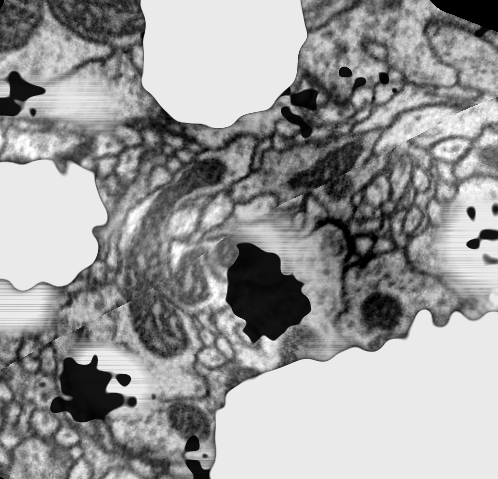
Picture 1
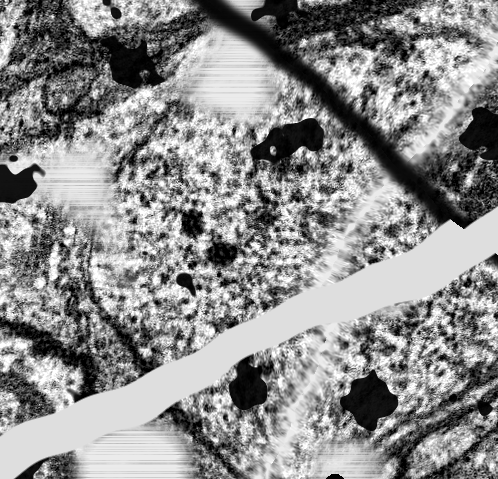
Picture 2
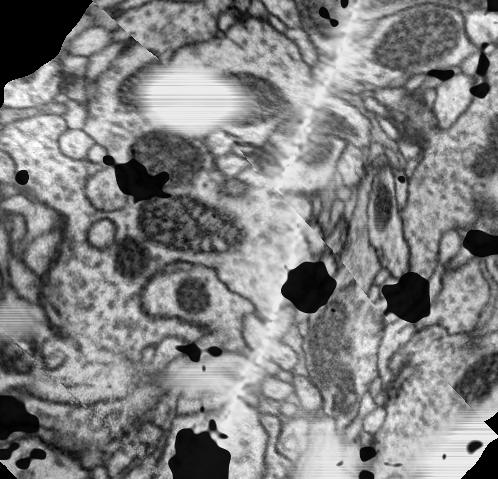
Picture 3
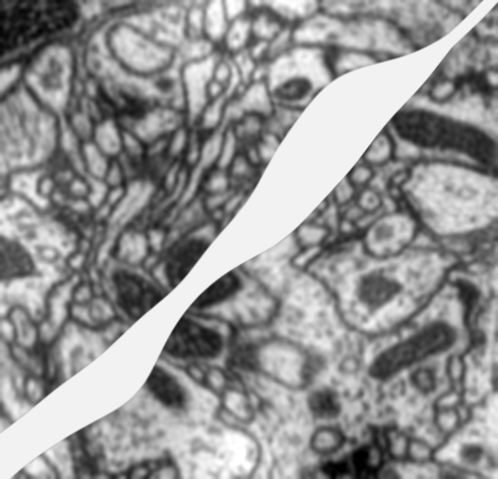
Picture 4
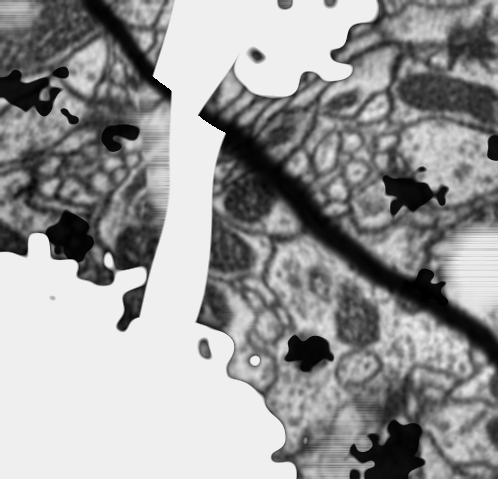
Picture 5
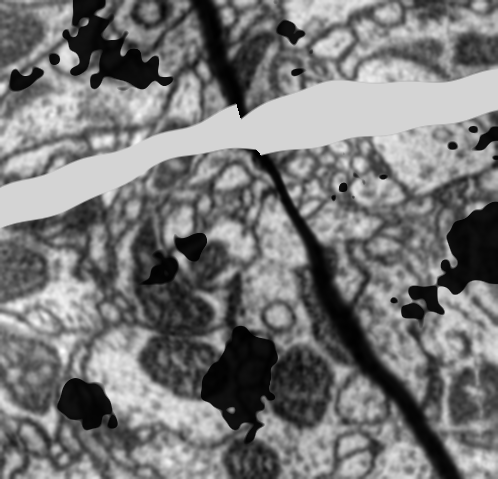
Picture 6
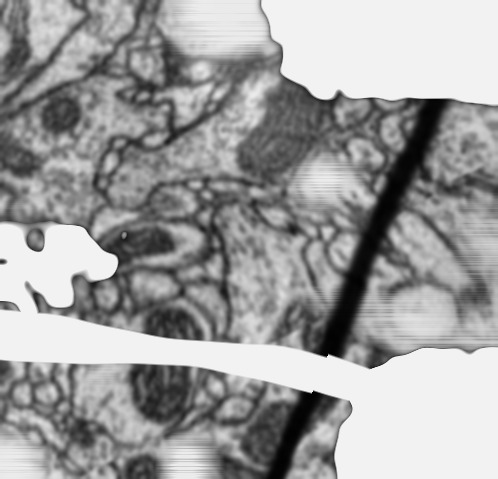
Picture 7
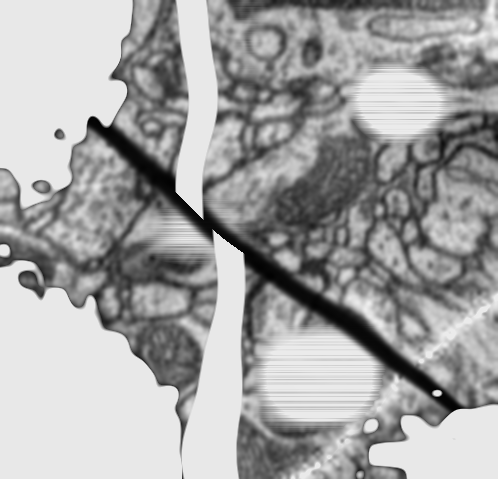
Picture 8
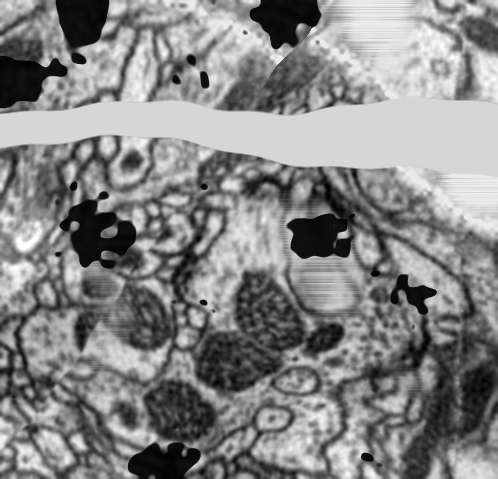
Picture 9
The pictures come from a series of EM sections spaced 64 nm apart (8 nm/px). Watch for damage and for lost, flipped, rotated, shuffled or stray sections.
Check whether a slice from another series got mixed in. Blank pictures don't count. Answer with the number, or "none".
2

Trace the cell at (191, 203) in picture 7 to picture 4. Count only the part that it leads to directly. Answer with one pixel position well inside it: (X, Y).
(132, 246)

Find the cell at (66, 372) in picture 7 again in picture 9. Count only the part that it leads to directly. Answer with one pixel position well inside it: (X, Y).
(8, 334)

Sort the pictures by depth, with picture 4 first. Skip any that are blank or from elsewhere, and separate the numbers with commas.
4, 5, 1, 6, 3, 9, 8, 7

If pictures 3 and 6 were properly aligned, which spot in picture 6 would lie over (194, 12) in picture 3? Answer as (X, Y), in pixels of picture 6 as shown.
(163, 458)

